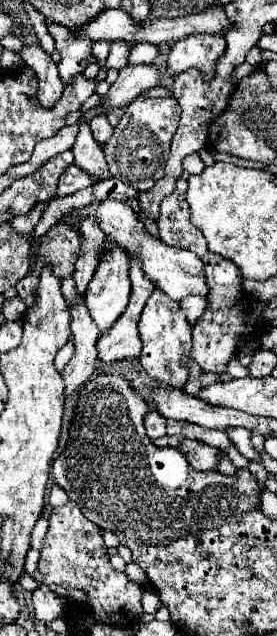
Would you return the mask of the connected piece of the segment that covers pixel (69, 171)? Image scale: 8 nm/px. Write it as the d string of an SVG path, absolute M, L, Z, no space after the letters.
M72 164L72 166L66 168L66 172L64 172L62 178L60 178L58 196L68 196L68 194L72 194L72 192L90 188L92 184L94 184L94 178L92 178L86 170L82 170L82 168L78 168L76 164Z

